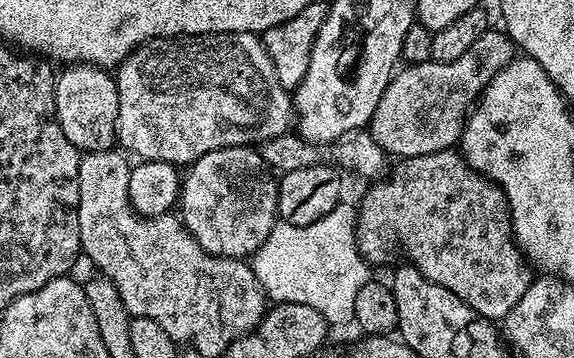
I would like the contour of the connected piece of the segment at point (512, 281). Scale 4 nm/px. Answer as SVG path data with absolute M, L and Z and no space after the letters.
M456 148L407 157L399 165L393 174L374 180L359 204L358 251L377 267L401 245L402 258L431 283L447 287L479 315L500 322L535 280L513 235L504 191L485 174L475 172Z

